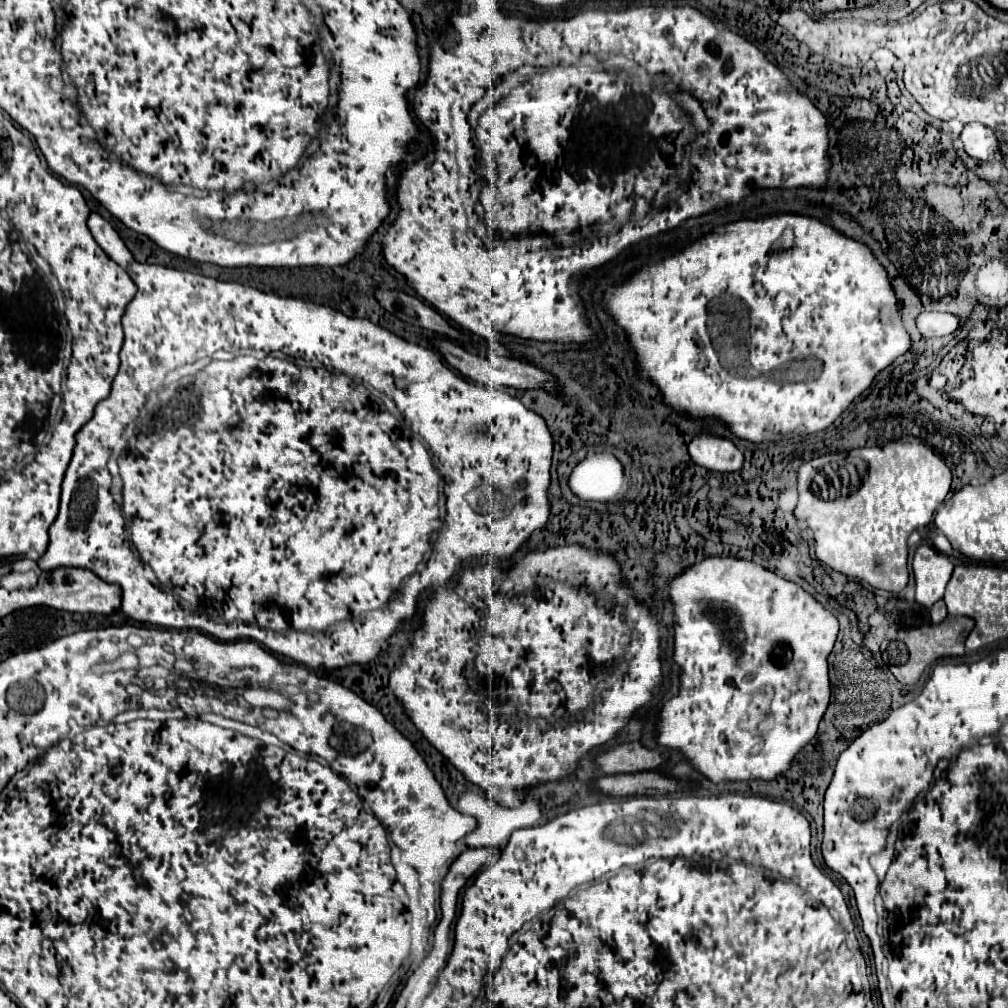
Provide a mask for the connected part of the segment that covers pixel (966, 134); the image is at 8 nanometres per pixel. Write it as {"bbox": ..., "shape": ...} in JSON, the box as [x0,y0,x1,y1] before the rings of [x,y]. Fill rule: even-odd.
{"bbox":[959,123,999,161],"shape":[[[969,123],[969,125],[965,125],[959,139],[963,143],[965,153],[969,157],[973,157],[973,159],[987,161],[999,149],[999,139],[993,133],[993,129],[985,127],[981,123]]]}

